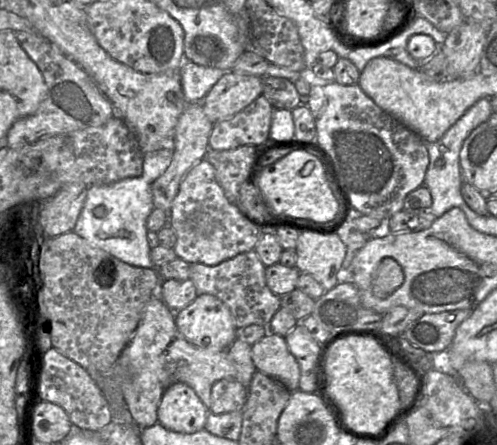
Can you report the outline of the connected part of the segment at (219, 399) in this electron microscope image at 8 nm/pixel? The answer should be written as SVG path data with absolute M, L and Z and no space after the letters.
M219 380L211 388L211 407L209 412L223 414L242 411L247 398L248 387L236 380Z

